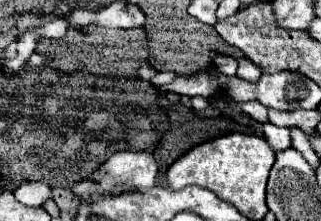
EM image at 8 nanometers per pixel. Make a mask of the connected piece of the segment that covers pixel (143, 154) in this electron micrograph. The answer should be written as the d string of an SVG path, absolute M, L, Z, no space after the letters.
M119 151L113 153L91 179L99 181L101 191L127 191L151 189L159 173L157 159L149 151Z

